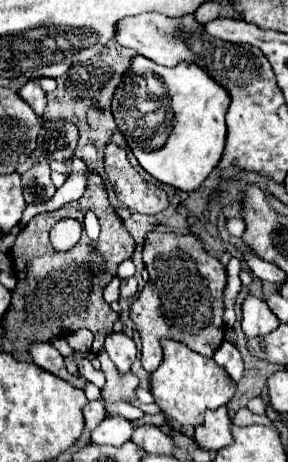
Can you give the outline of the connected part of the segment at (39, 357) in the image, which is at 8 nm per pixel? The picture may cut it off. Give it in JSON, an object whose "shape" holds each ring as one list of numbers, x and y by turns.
{"shape":[[32,342,28,346,28,352,30,352,34,364,38,364,40,368,44,368,44,370,48,370,48,372,52,372,52,374,76,384,76,386,80,386,80,389,84,389,88,381,84,377,78,378,68,374,62,354,52,344,48,344,48,342]]}

